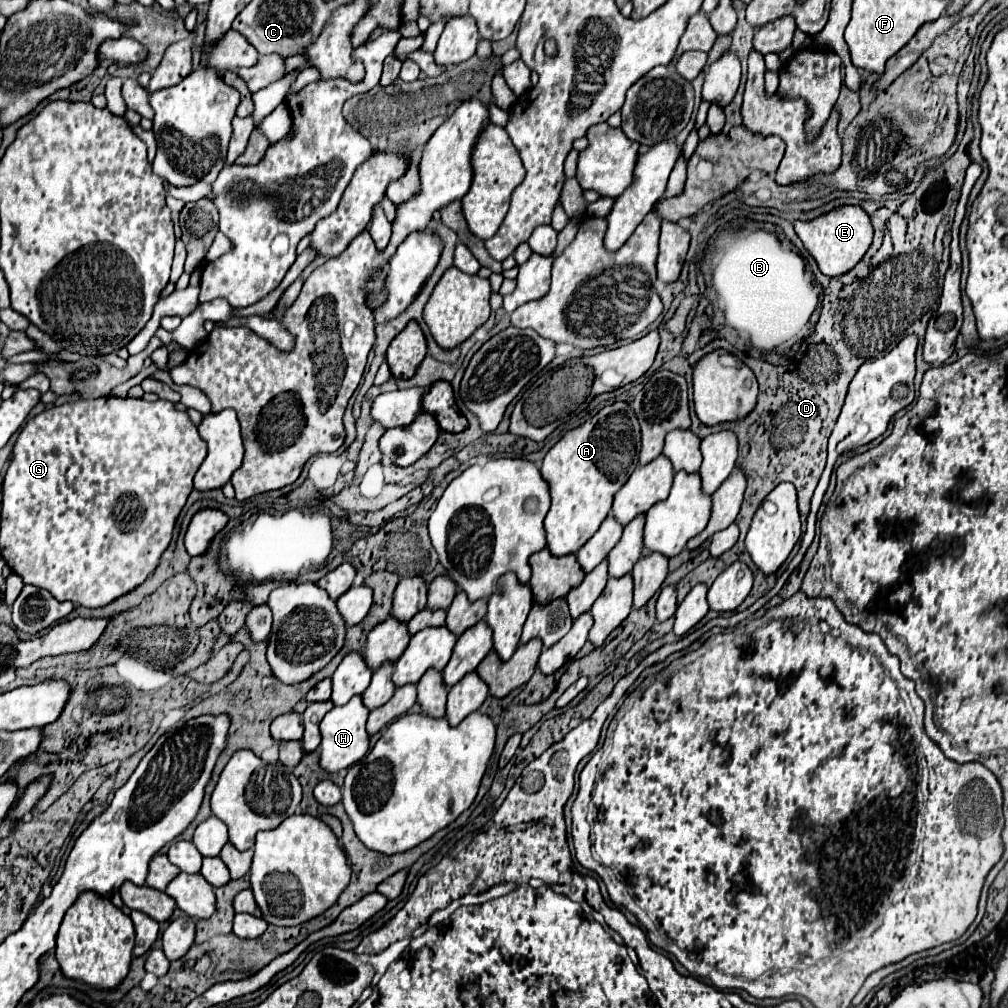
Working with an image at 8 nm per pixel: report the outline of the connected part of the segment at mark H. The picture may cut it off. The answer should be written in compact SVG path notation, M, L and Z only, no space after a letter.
M354 695L346 705L334 707L324 715L320 721L320 733L322 733L322 743L320 743L320 765L326 771L340 771L346 769L354 763L358 763L370 749L370 735L366 731L366 721L368 721L368 707L362 703L362 695Z

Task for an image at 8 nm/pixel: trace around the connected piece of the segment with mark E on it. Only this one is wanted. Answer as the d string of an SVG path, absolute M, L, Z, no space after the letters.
M858 205L836 207L812 221L794 221L794 229L808 253L816 259L820 271L828 277L850 271L850 267L854 267L854 263L858 263L862 255L868 251L874 233L868 213Z

